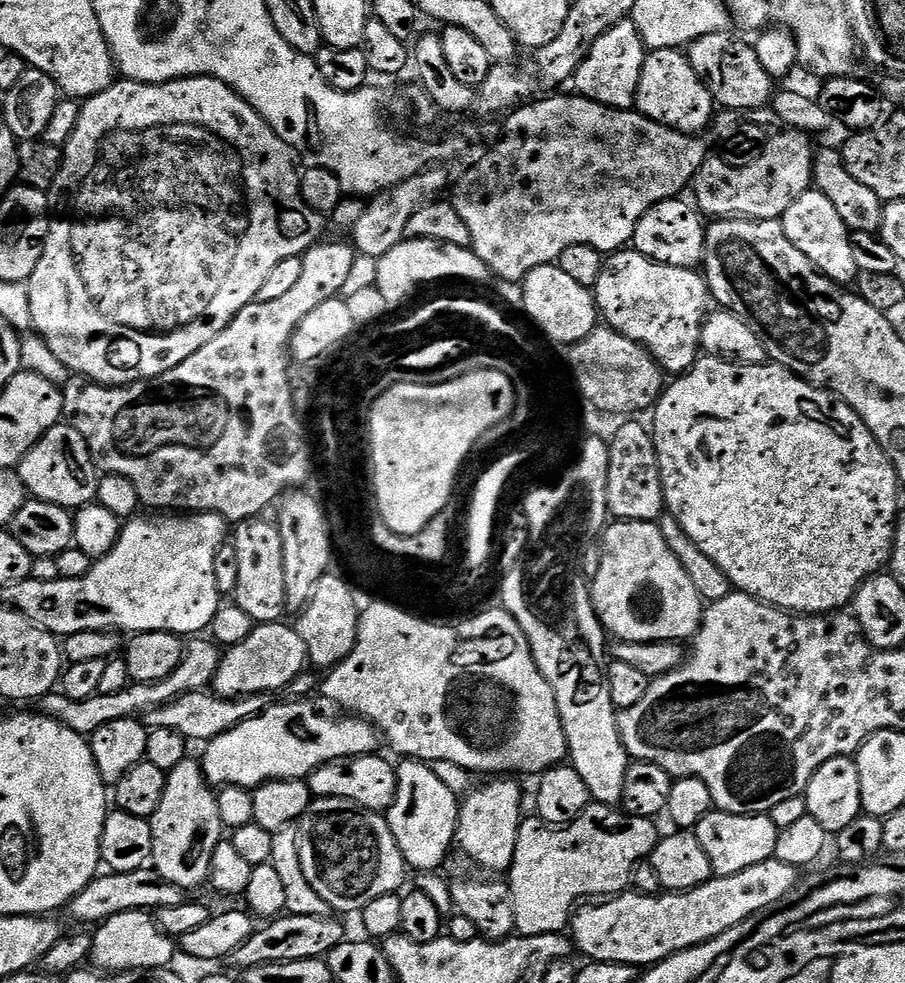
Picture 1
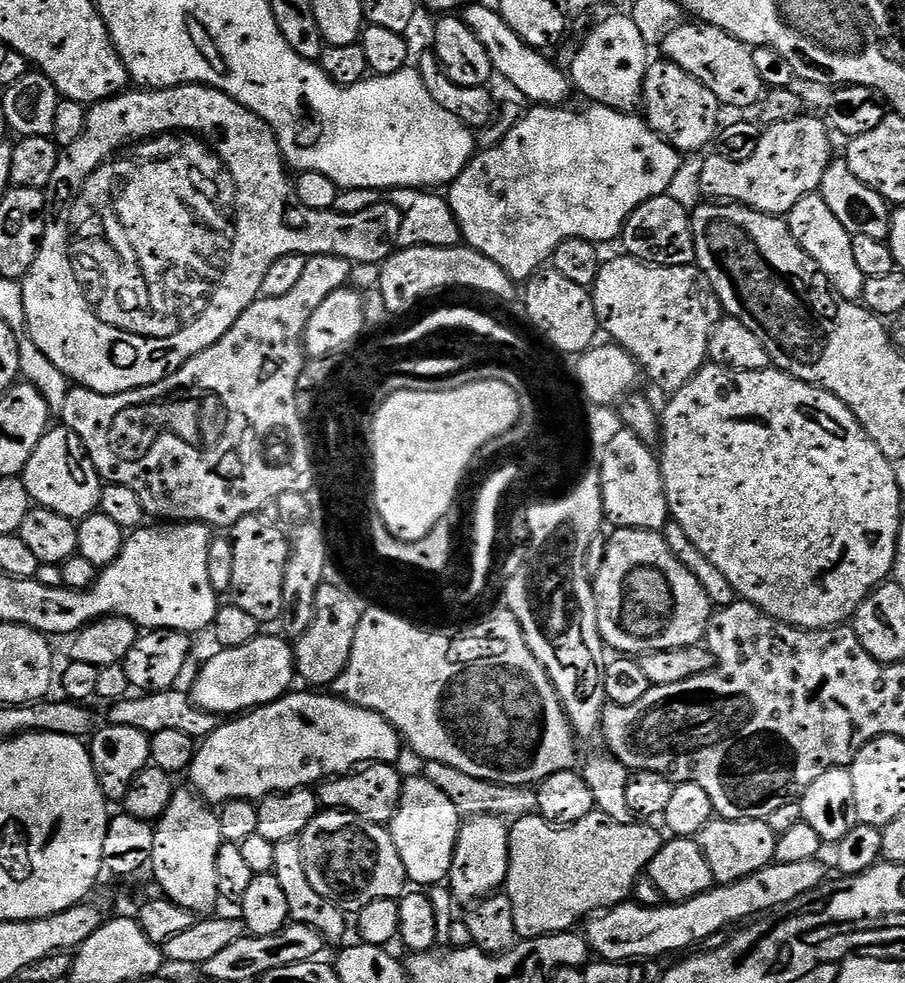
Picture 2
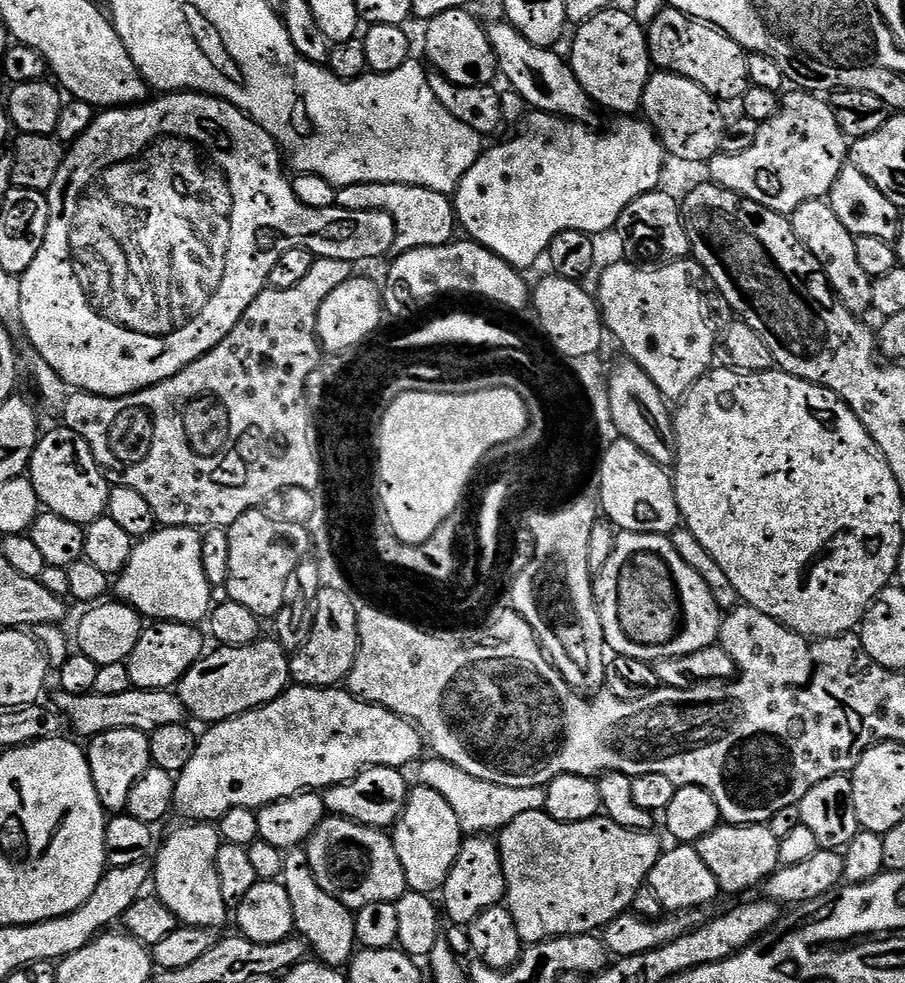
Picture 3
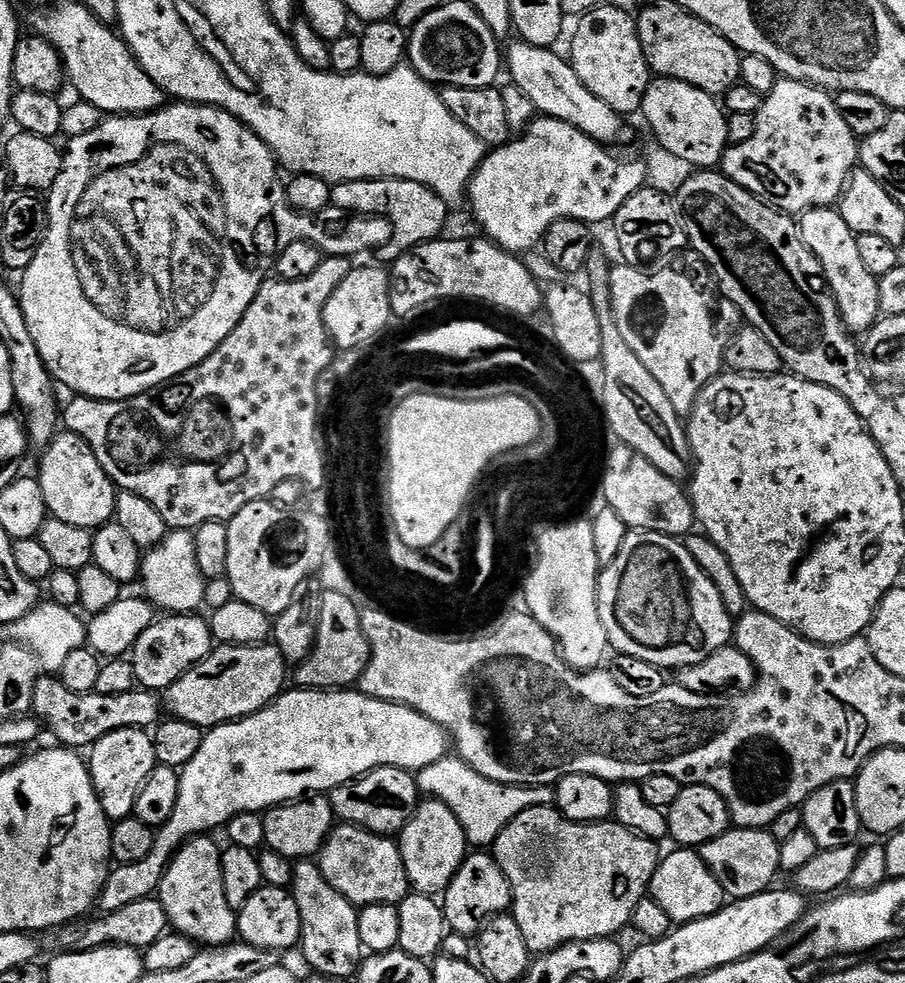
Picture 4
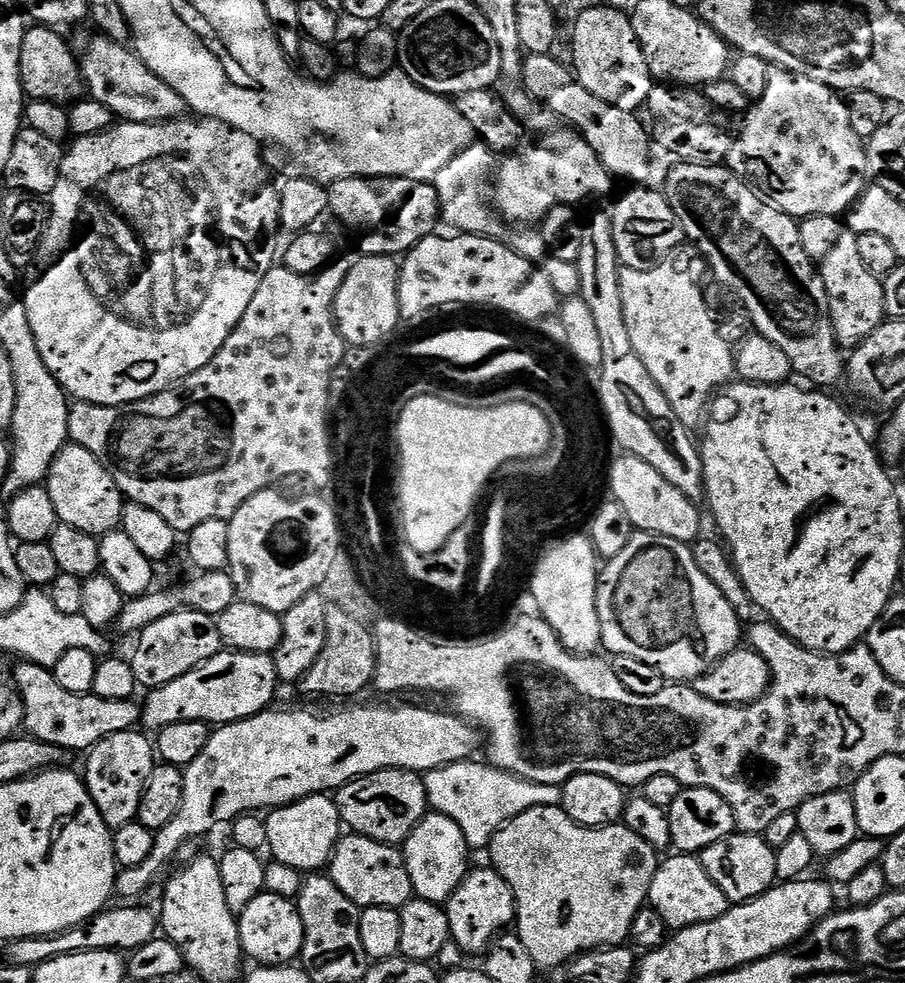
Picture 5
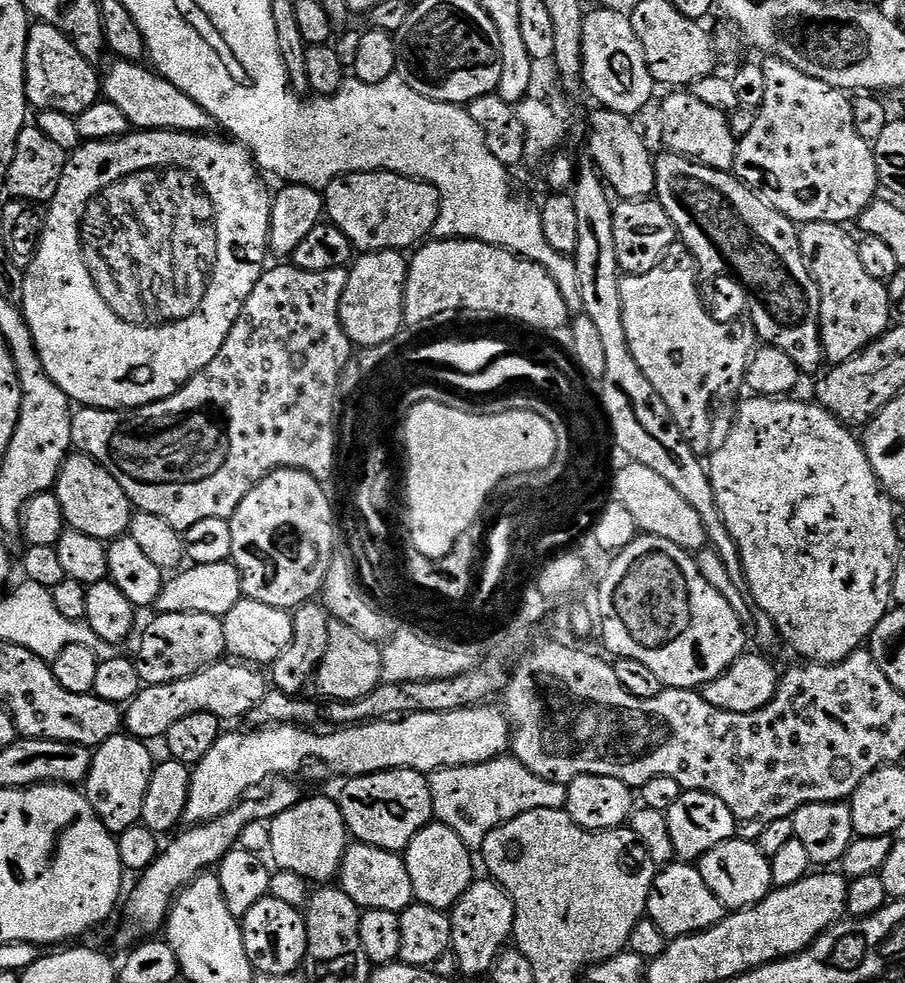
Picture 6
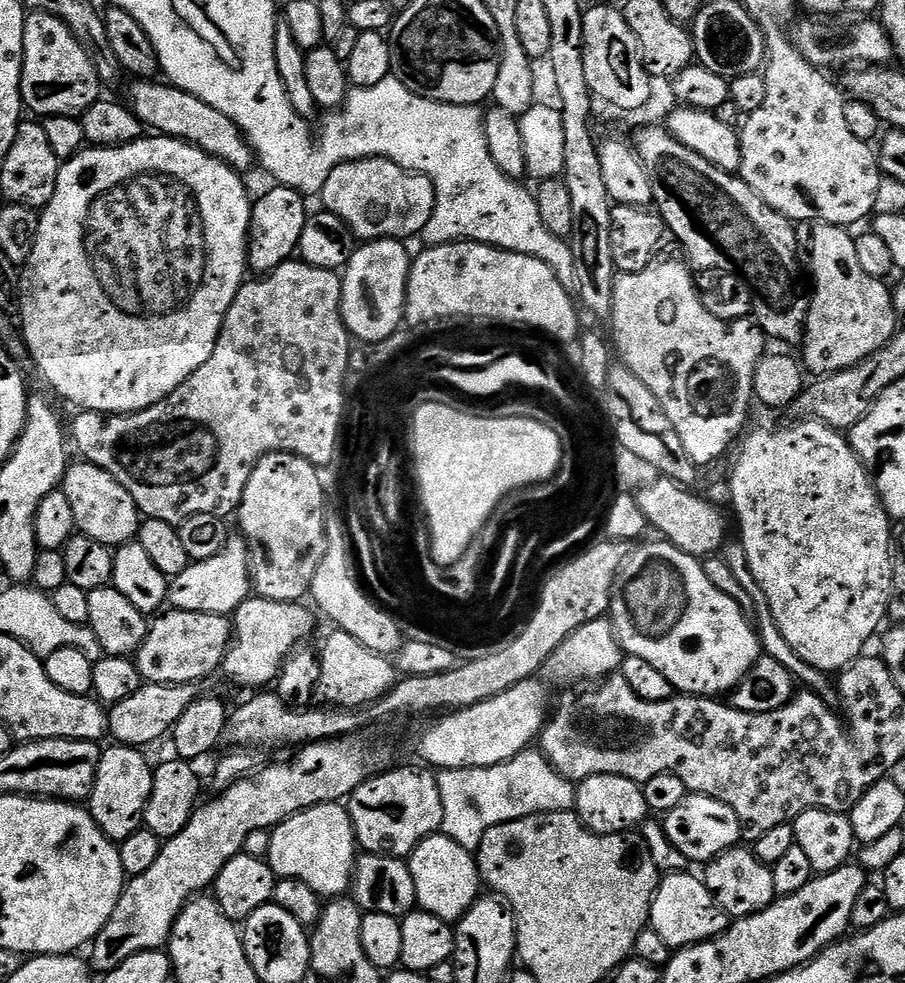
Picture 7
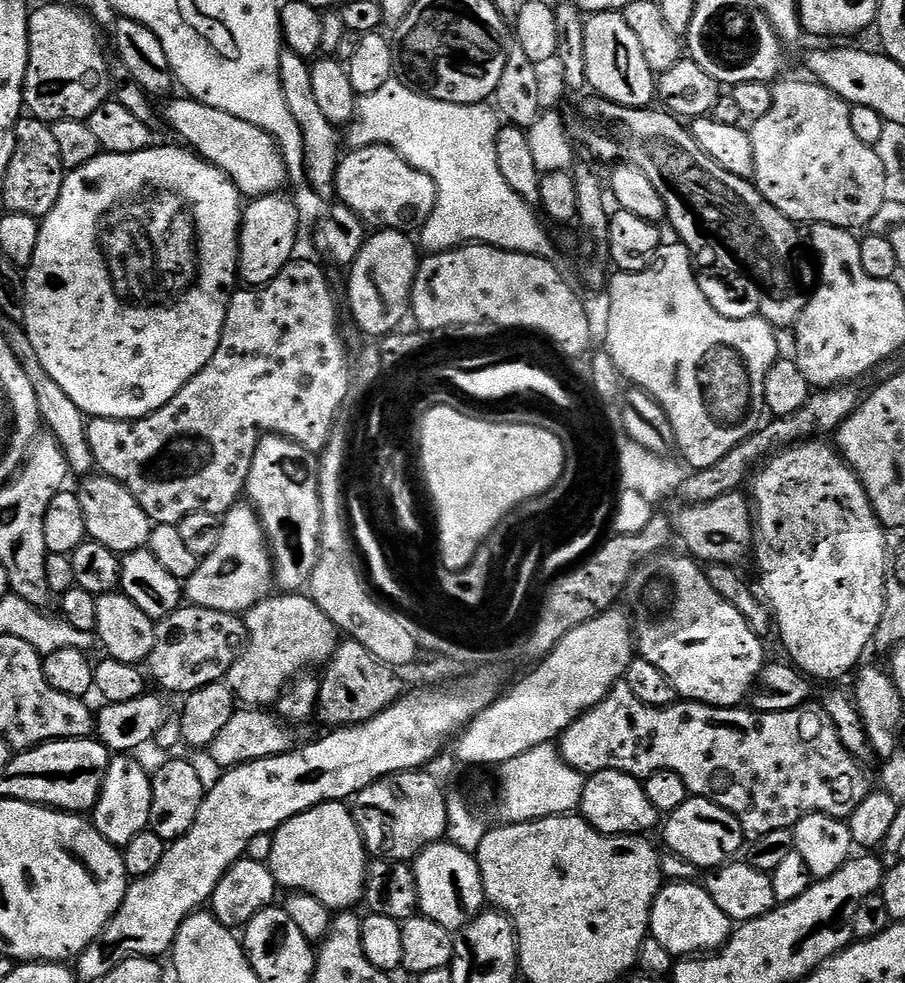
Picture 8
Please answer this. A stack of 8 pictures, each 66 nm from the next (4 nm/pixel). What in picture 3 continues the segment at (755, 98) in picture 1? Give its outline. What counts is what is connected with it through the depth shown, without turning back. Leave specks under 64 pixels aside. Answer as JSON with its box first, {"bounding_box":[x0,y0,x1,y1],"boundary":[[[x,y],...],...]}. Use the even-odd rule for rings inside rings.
{"bounding_box":[646,6,750,101],"boundary":[[[665,6],[660,9],[654,22],[647,25],[646,35],[649,61],[659,71],[673,72],[690,78],[690,82],[698,82],[698,86],[715,96],[717,101],[743,101],[746,90],[750,87],[749,53],[721,28],[682,14],[682,10]]]}

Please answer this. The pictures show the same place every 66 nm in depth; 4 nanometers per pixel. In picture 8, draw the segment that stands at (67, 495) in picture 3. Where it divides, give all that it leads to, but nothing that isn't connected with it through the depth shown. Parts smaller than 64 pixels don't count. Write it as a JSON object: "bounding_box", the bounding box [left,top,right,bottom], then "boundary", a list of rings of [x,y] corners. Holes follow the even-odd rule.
{"bounding_box":[76,474,154,554],"boundary":[[[103,474],[83,477],[79,484],[76,497],[82,508],[82,518],[86,518],[87,539],[97,540],[99,544],[117,554],[147,548],[154,525],[146,510],[138,506],[134,494],[130,494],[126,485]]]}

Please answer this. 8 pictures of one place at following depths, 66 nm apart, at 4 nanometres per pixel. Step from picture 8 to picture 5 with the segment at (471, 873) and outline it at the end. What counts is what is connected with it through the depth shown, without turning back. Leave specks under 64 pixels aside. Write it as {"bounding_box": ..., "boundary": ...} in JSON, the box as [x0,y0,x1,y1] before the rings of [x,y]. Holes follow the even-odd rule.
{"bounding_box":[402,811,470,905],"boundary":[[[429,811],[420,819],[418,826],[404,841],[402,851],[413,893],[421,900],[443,905],[470,871],[470,849],[462,830],[458,830],[458,822],[450,822],[450,818],[440,812]]]}

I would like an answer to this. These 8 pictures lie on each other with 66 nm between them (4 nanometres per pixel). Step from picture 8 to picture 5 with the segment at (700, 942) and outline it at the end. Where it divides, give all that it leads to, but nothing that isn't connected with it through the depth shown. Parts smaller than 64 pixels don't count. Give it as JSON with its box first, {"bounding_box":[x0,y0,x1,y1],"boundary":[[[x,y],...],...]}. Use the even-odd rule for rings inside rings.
{"bounding_box":[648,854,730,930],"boundary":[[[672,854],[669,860],[659,861],[654,882],[650,882],[648,904],[666,921],[670,930],[679,930],[698,926],[702,922],[714,922],[714,918],[722,918],[730,907],[730,902],[710,874],[702,866],[702,862],[692,854]]]}

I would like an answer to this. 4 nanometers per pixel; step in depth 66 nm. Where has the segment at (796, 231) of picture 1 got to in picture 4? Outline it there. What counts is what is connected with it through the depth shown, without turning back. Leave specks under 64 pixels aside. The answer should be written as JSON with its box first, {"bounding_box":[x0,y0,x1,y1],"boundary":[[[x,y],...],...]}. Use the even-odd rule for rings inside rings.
{"bounding_box":[798,207,881,334],"boundary":[[[835,207],[811,208],[809,212],[801,212],[798,223],[805,246],[816,255],[822,266],[828,290],[836,300],[845,328],[852,334],[867,334],[881,317],[878,306],[880,282],[862,262],[856,233],[846,226],[842,214]]]}

